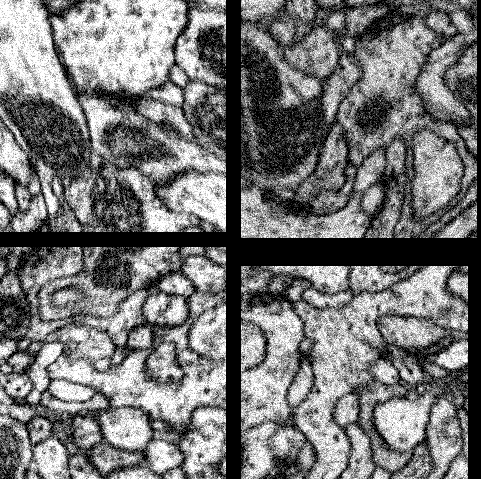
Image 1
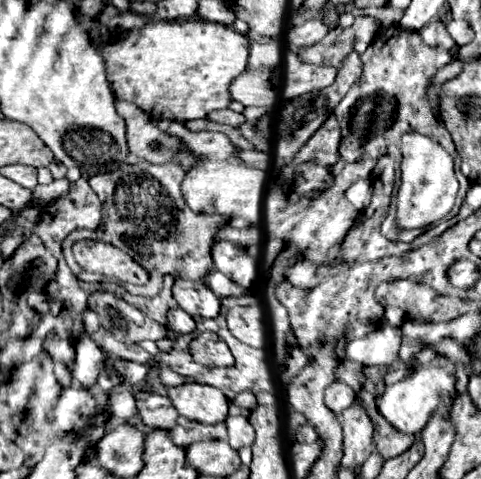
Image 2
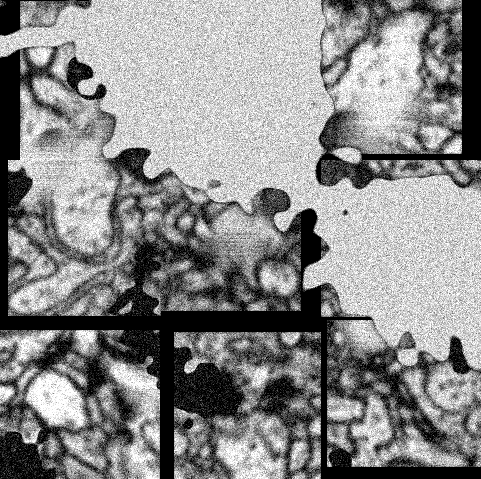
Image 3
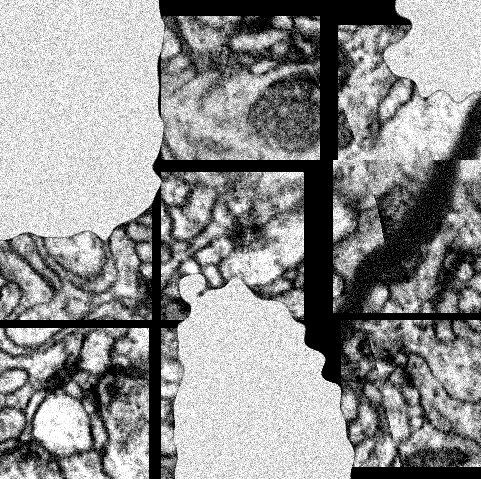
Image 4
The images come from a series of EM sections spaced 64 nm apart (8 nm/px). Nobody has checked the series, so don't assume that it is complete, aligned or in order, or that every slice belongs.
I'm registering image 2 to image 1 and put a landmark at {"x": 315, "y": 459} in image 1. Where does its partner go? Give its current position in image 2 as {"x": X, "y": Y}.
{"x": 316, "y": 444}

